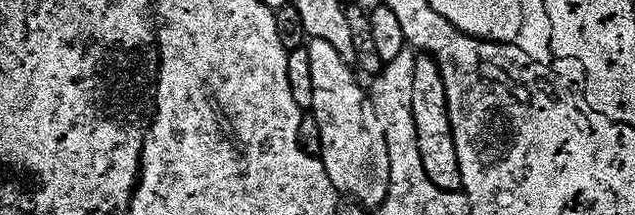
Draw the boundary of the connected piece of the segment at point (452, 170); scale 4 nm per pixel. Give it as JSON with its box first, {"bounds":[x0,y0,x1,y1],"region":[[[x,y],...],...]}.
{"bounds":[413,53,461,191],"region":[[[424,53],[418,54],[415,65],[413,112],[419,133],[419,153],[423,153],[423,169],[427,169],[427,177],[431,177],[431,181],[439,189],[461,191],[461,170],[453,140],[453,126],[449,120],[447,89],[437,60]]]}

